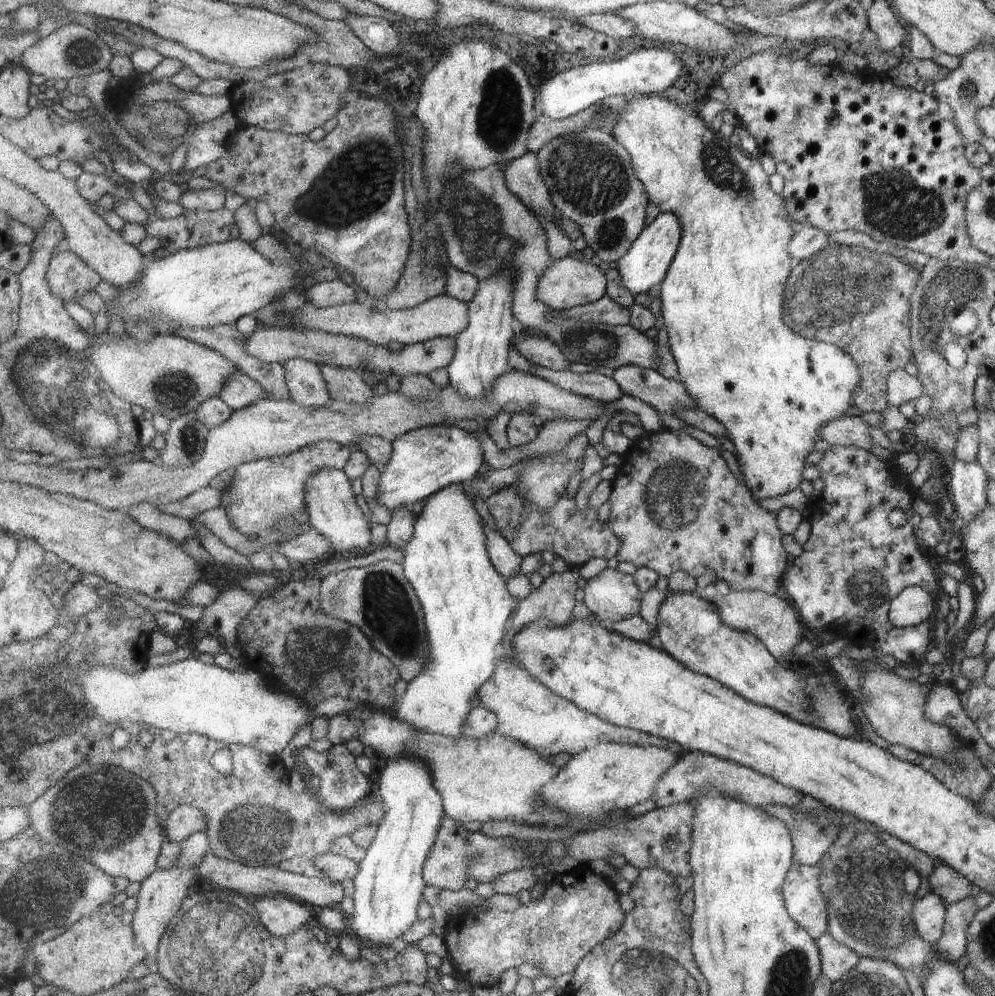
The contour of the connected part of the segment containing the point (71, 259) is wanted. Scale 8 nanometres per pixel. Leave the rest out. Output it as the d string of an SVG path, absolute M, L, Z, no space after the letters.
M74 251L54 256L47 274L54 294L77 302L78 292L97 290L102 275Z

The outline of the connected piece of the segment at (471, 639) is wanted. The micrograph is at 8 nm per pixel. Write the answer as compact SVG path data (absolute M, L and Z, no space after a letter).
M456 483L450 485L448 488L438 491L433 494L425 504L418 520L416 521L415 533L410 544L404 550L405 554L405 573L409 577L410 582L414 585L414 588L419 594L422 604L424 605L427 614L427 624L430 626L430 638L429 642L429 664L420 675L417 676L411 683L409 683L409 689L403 698L400 699L400 704L395 713L403 721L413 724L417 729L422 732L434 733L437 735L446 735L454 737L455 739L465 736L465 726L469 719L470 713L473 711L472 700L479 696L479 692L486 683L494 678L494 673L497 670L498 654L496 651L501 650L502 646L509 636L508 622L510 622L510 616L514 616L514 612L517 610L516 600L510 594L508 590L507 578L494 566L493 559L490 556L489 551L489 538L487 537L487 530L485 524L482 521L482 516L476 510L474 506L474 499L469 495L467 491L466 483Z

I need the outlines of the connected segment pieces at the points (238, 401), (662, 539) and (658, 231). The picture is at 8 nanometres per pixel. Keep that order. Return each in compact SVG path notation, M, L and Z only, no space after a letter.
M238 369L224 385L219 394L234 411L241 411L250 407L254 402L266 399L267 390L245 372Z
M663 428L637 441L625 454L614 481L609 523L624 542L618 561L647 566L669 579L680 571L689 572L695 579L712 572L718 581L727 582L732 591L782 595L781 581L788 556L776 513L756 506L751 492L736 480L718 450L704 446L684 430Z
M663 212L650 226L646 227L641 238L634 243L630 252L615 264L621 274L624 286L632 294L648 294L650 290L660 288L681 250L684 232L681 218L673 212Z

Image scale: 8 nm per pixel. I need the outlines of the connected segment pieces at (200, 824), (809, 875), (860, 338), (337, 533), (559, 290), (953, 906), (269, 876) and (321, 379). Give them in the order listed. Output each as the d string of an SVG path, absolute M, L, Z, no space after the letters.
M182 805L174 811L165 826L168 838L177 843L185 841L199 832L207 832L210 816L194 805Z
M794 862L786 873L783 897L788 914L817 941L828 930L827 904L819 888L819 867Z
M838 243L827 245L840 248L823 248L792 265L781 317L797 335L830 343L849 354L861 370L861 383L853 392L851 406L882 413L888 406L888 375L904 369L913 358L909 298L921 279L921 269L884 251Z
M324 467L317 470L305 484L305 502L307 511L309 512L309 523L312 524L314 529L318 529L323 532L332 543L333 552L349 552L350 550L362 550L367 547L367 551L371 551L373 548L372 543L372 528L370 528L371 521L366 517L366 514L362 512L362 508L358 506L358 500L356 500L356 494L354 494L354 488L352 488L351 478L344 469L331 469Z
M572 256L559 260L549 269L539 287L539 299L553 309L569 311L580 305L591 305L605 298L608 294L608 278L593 257L578 260Z
M968 895L964 900L946 904L942 938L936 946L951 961L956 961L967 952L967 930L976 914L976 895Z
M210 852L205 858L205 861L201 864L199 874L202 876L202 880L210 881L212 884L218 884L222 886L222 888L233 890L248 898L286 895L294 899L302 899L304 902L308 902L308 904L313 905L319 910L340 905L342 904L342 900L346 898L342 883L335 881L331 877L326 879L308 877L302 874L284 871L278 867L253 867L220 858L212 852Z
M306 359L286 364L286 379L292 399L305 407L328 407L334 400L322 367Z

